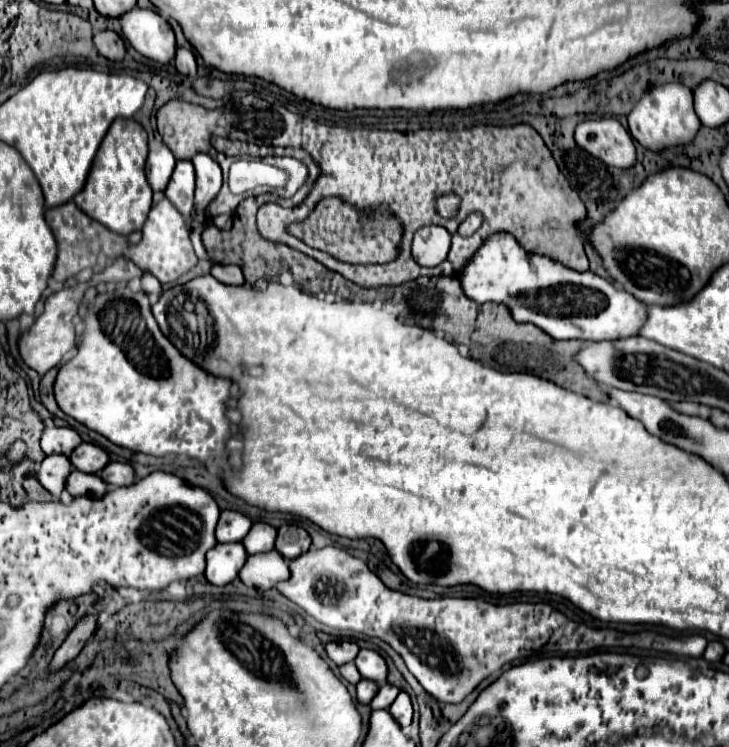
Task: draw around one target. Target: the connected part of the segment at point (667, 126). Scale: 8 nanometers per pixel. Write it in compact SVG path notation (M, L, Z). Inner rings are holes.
M666 83L660 87L650 89L630 111L628 115L628 129L630 135L650 151L660 151L674 145L686 145L696 137L696 129L700 129L702 123L696 117L694 111L694 97L692 89L684 87L682 83Z

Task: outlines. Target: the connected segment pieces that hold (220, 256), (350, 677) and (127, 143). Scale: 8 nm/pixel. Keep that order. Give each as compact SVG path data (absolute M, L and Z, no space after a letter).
M264 195L248 197L234 211L230 231L222 231L222 229L210 225L202 233L202 243L204 243L204 249L206 249L206 253L210 257L210 261L222 263L222 265L238 265L244 273L248 273L248 269L252 269L252 257L268 257L268 265L272 265L272 269L276 269L276 265L280 265L280 261L284 261L284 257L288 257L288 261L304 261L304 257L296 257L296 253L288 253L286 245L266 241L258 233L258 229L256 229L256 211L258 211L258 207L262 203L264 203Z
M346 663L346 665L342 665L342 667L340 667L340 673L342 673L342 677L344 677L348 683L352 683L352 685L356 685L356 683L362 679L354 663Z
M116 117L106 137L102 139L84 189L74 197L76 205L88 217L100 221L104 227L118 235L140 231L152 207L152 189L146 181L146 157L148 135L144 127L134 119Z

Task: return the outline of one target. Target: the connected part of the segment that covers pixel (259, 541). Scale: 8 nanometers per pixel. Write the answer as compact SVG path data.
M254 523L252 529L248 531L248 537L244 537L242 545L244 549L254 555L254 553L264 553L274 549L274 539L276 539L276 529L268 523Z

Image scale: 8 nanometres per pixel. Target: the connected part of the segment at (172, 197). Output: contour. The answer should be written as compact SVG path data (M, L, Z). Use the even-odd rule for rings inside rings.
M178 161L176 169L172 173L172 179L164 191L168 201L176 205L176 209L190 217L190 211L194 207L194 165L192 161Z

